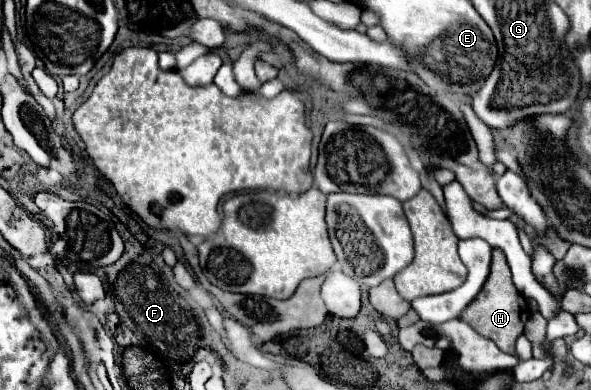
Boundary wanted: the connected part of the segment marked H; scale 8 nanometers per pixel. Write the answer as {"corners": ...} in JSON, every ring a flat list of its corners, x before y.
{"corners":[[493,250,493,262,491,262,491,274,487,278,487,284,479,292,479,296,473,300,469,308,461,314,461,320,471,324,481,336,493,340,503,352,515,354,515,340,523,332,525,322,527,322,527,300,517,292,513,280,511,280,511,270,505,260,505,254,501,250]]}

